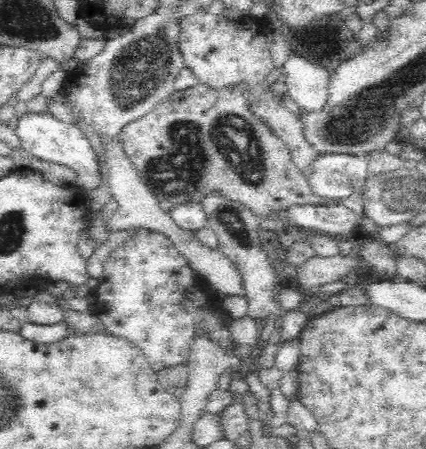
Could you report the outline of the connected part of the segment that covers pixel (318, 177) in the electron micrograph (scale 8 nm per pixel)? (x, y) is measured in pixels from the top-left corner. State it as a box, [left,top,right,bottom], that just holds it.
[312,153,366,203]

